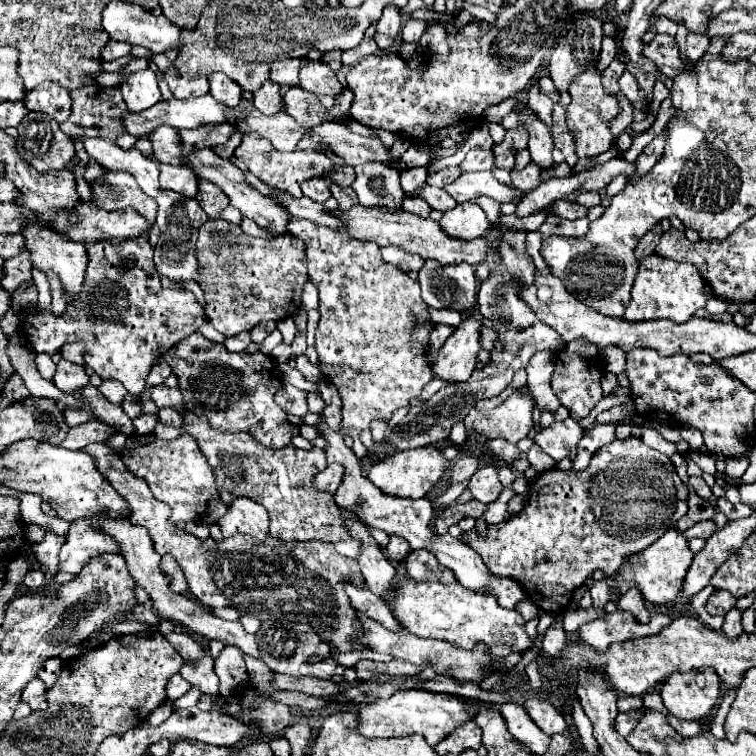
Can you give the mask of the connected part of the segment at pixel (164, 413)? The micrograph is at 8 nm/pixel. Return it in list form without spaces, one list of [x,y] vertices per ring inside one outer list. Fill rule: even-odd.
[[[160,409],[160,413],[158,413],[158,417],[160,417],[160,421],[164,423],[164,425],[172,425],[172,427],[180,427],[182,425],[182,419],[180,419],[180,415],[174,411],[174,409]]]

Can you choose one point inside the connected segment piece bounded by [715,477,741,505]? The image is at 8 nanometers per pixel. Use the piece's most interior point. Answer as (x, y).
(732, 495)

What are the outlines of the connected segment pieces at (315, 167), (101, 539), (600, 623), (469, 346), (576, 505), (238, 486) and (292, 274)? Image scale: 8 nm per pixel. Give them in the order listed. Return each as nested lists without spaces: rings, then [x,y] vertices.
[[[248,133],[244,135],[240,147],[234,151],[234,157],[244,161],[246,167],[250,169],[250,173],[254,173],[258,179],[262,179],[266,185],[270,185],[276,191],[288,193],[292,197],[300,197],[302,189],[300,185],[306,179],[312,179],[316,175],[326,175],[332,171],[334,163],[332,159],[323,153],[318,153],[314,150],[295,151],[295,152],[280,152],[272,147],[272,143],[266,143],[266,139],[258,137],[256,133]]]
[[[78,519],[70,525],[66,543],[60,549],[60,571],[76,575],[82,571],[82,567],[88,563],[92,555],[98,555],[104,551],[118,553],[114,539],[100,531],[94,531],[86,523],[86,519]]]
[[[614,611],[602,619],[582,625],[580,637],[596,651],[606,651],[612,643],[618,641],[658,635],[658,631],[662,631],[668,623],[670,617],[666,613],[650,613],[650,623],[638,623],[638,619],[634,619],[630,613]]]
[[[474,311],[462,319],[458,329],[440,349],[432,365],[434,375],[458,383],[458,381],[466,381],[474,373],[478,365],[478,353],[482,349],[480,345],[482,321],[484,317],[480,315],[480,311]]]
[[[630,435],[626,439],[614,439],[598,449],[584,471],[544,471],[540,479],[530,483],[530,495],[522,513],[498,525],[488,525],[486,539],[478,537],[474,531],[466,533],[466,539],[468,545],[482,555],[494,575],[518,581],[528,599],[542,611],[556,613],[568,607],[574,589],[582,587],[596,569],[606,575],[616,575],[626,557],[658,541],[666,531],[674,529],[678,519],[686,513],[688,487],[676,475],[672,461],[664,453],[644,445],[640,437]]]
[[[186,411],[186,433],[190,433],[198,445],[200,451],[206,455],[206,459],[210,461],[210,465],[216,471],[216,485],[218,491],[222,495],[222,503],[232,503],[236,497],[248,497],[260,505],[266,507],[268,515],[270,515],[270,535],[280,539],[280,541],[326,541],[326,543],[338,543],[342,537],[346,535],[346,527],[342,527],[342,519],[338,515],[336,503],[334,503],[334,495],[332,493],[320,493],[316,489],[312,489],[312,477],[322,471],[322,463],[326,461],[326,453],[322,449],[298,449],[298,447],[286,447],[284,451],[274,451],[268,447],[262,447],[258,441],[254,441],[250,435],[222,435],[218,431],[214,431],[208,421],[204,417],[198,417],[194,413]]]
[[[208,219],[198,231],[196,259],[198,259],[196,281],[204,291],[206,317],[226,337],[238,335],[242,331],[252,331],[263,321],[278,322],[291,317],[302,307],[302,291],[308,281],[306,247],[302,247],[302,241],[290,233],[278,239],[256,239],[256,237],[242,233],[242,229],[238,235],[234,235],[232,223],[224,219]]]

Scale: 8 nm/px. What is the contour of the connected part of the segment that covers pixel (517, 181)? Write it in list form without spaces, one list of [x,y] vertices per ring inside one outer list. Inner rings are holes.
[[[530,163],[520,173],[512,173],[512,185],[518,187],[518,191],[522,191],[526,195],[526,193],[530,193],[532,189],[536,189],[542,183],[540,173],[542,171],[538,171],[538,165],[536,163]]]

